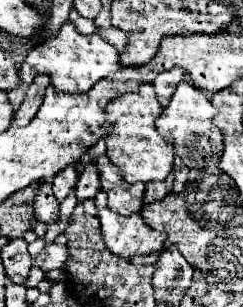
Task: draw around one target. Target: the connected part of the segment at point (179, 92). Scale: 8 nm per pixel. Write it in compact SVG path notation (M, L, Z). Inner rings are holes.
M182 81L176 87L176 93L172 95L168 107L164 107L162 115L156 119L156 127L160 135L172 135L174 137L174 149L176 155L184 161L188 169L204 169L204 167L214 167L218 165L222 151L224 151L224 141L222 141L222 131L214 127L212 117L218 113L218 109L210 103L208 91Z

